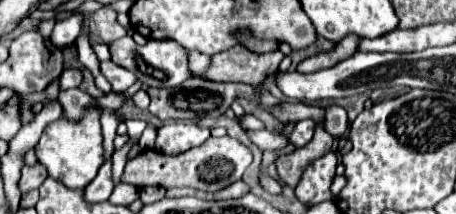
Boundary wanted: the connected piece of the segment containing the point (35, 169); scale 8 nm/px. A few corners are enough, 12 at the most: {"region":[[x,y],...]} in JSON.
{"region":[[40,162],[22,168],[20,190],[38,188],[46,178]]}

